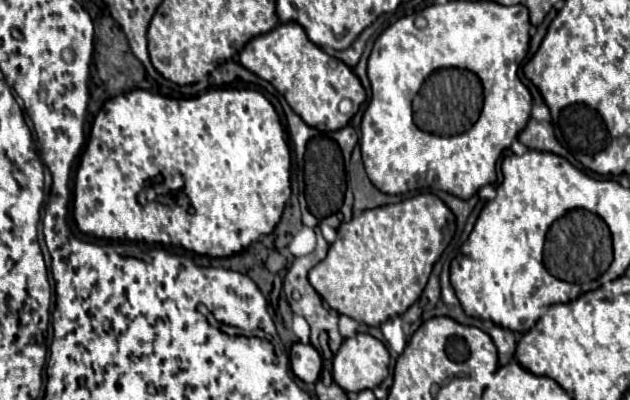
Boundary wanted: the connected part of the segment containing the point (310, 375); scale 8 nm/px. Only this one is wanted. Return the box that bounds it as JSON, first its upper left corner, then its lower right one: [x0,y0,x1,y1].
[291,343,321,383]

